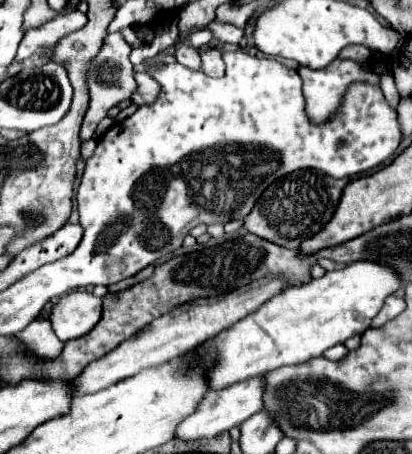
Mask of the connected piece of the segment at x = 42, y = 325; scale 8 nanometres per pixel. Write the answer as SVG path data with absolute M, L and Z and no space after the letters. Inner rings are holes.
M37 318L25 330L21 330L21 334L17 334L17 336L25 342L27 350L33 356L37 356L39 360L51 360L61 354L63 342L55 336L49 320Z

